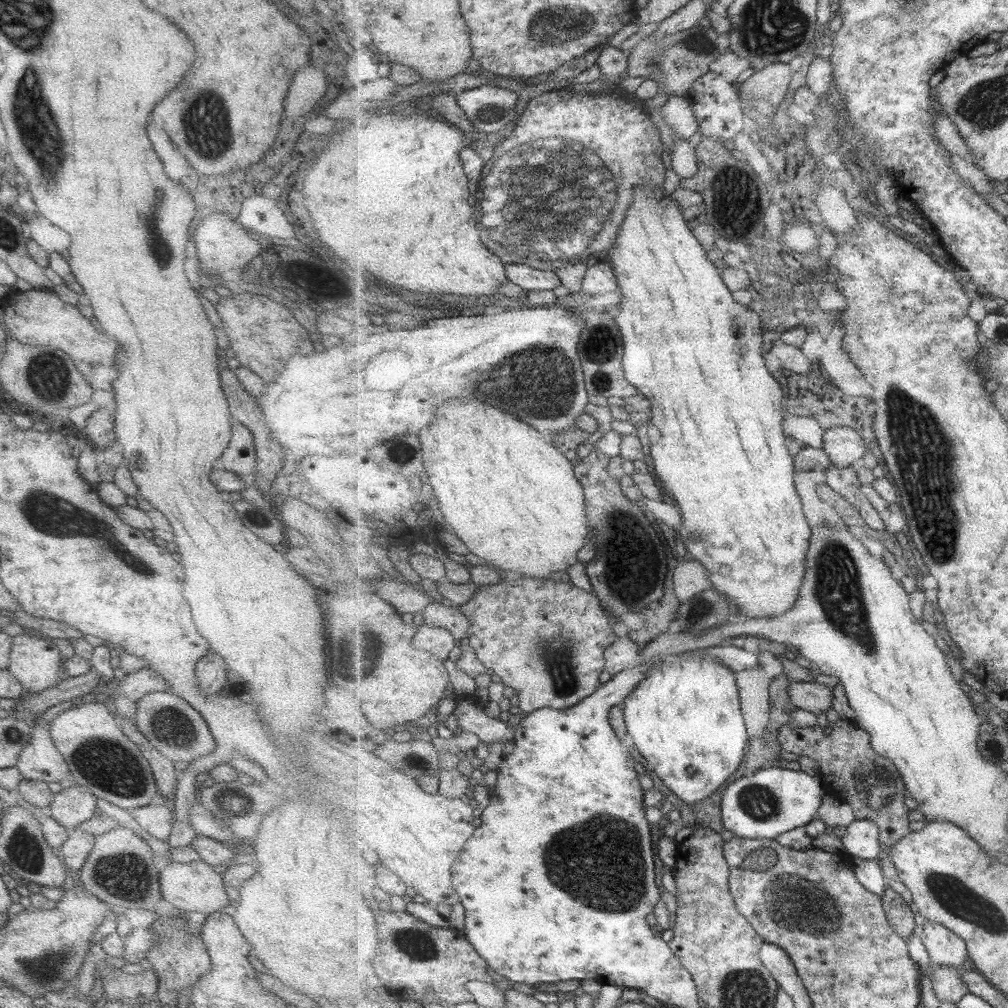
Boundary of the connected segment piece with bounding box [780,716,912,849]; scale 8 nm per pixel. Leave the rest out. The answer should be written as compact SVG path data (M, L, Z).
M838 717L832 725L821 728L818 724L812 727L803 728L795 724L789 724L780 728L780 744L783 750L792 752L798 756L807 756L817 762L819 775L830 784L832 792L847 804L853 807L857 819L870 820L877 823L880 828L880 842L885 849L889 849L898 844L902 838L911 834L911 823L909 821L909 808L905 805L905 792L907 784L901 776L897 765L884 756L879 756L872 747L871 735L866 729L861 729L853 721Z

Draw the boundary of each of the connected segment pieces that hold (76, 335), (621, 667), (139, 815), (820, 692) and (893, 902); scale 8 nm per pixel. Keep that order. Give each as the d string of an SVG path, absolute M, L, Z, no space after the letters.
M32 288L13 294L13 298L9 298L5 306L1 320L11 332L10 337L21 344L51 346L68 354L89 387L109 390L111 382L117 378L117 371L112 364L116 359L118 342L104 332L97 331L89 323L89 319L79 313L76 306L63 303L51 290Z
M633 636L619 638L613 645L605 650L605 671L612 677L626 671L640 660L639 644Z
M164 804L162 806L143 806L143 808L135 807L131 814L137 820L138 826L143 828L147 834L159 840L167 840L174 818L172 818L172 812Z
M814 681L795 682L790 688L791 704L815 715L833 709L833 689Z
M889 886L885 889L882 901L888 913L888 922L908 941L909 937L918 931L915 926L915 916L909 908L909 903L894 888Z

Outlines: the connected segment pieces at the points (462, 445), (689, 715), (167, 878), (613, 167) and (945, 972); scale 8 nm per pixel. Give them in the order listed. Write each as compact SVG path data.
M453 400L453 404L445 404L441 408L439 418L431 428L425 428L421 432L423 442L423 456L425 456L425 468L429 472L431 484L433 484L440 511L445 521L451 526L456 536L468 547L473 555L497 566L497 570L505 571L510 576L520 578L530 577L533 579L549 579L553 572L566 571L579 562L579 552L587 546L587 538L591 539L589 518L587 518L587 506L585 506L585 494L581 482L575 478L575 467L571 460L552 443L547 436L539 434L531 424L517 420L511 414L505 414L491 404L485 404L483 400Z
M703 650L703 655L696 654L690 658L677 655L671 661L666 660L652 668L646 679L624 701L626 727L638 752L649 762L662 783L688 804L701 802L725 786L744 762L743 758L750 755L745 753L747 742L753 742L748 736L742 712L736 673L720 660L713 660L710 652Z
M199 860L190 862L189 864L181 864L180 862L168 862L166 865L160 865L158 874L158 885L160 895L165 902L169 902L171 906L185 912L199 912L203 914L211 914L231 903L226 895L222 875L215 873L213 866Z
M621 88L603 96L581 96L561 89L535 97L509 133L494 141L495 156L484 168L478 193L480 200L493 202L487 204L487 216L497 224L497 228L487 228L497 230L499 247L493 248L507 265L522 262L545 271L567 268L601 250L608 252L616 245L636 190L650 186L664 192L667 151L642 102Z
M940 966L935 971L930 971L932 990L939 1002L952 1002L958 1004L969 993L969 987L960 975L959 968Z

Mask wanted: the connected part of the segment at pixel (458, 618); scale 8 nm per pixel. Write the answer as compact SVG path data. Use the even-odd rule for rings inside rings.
M433 603L423 613L425 624L449 630L458 642L467 638L471 622L469 617L459 611L458 606L443 606L441 603Z

